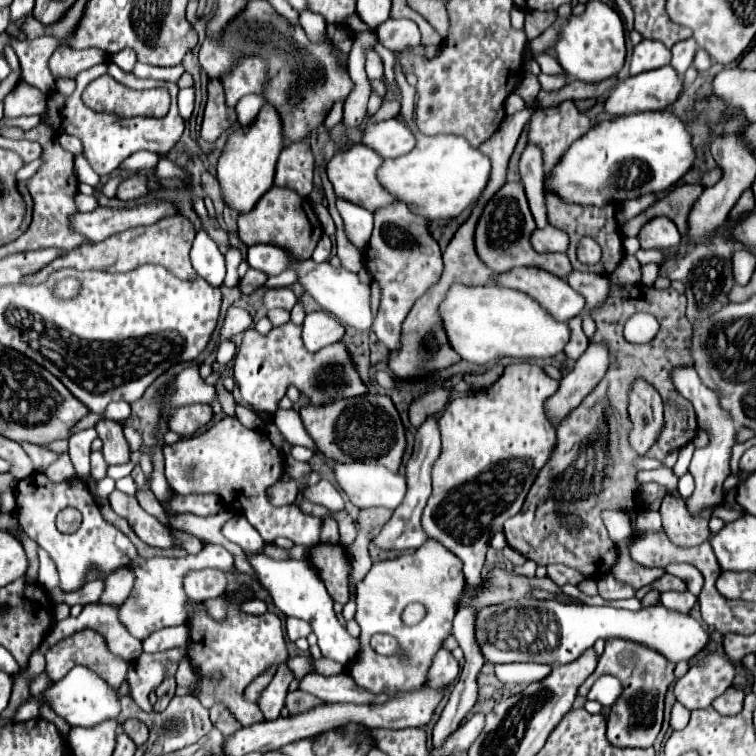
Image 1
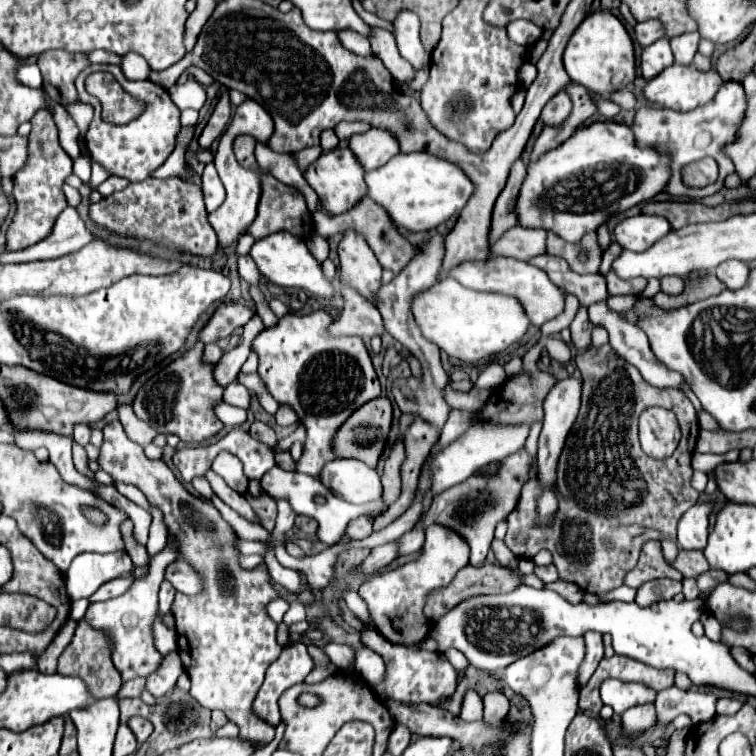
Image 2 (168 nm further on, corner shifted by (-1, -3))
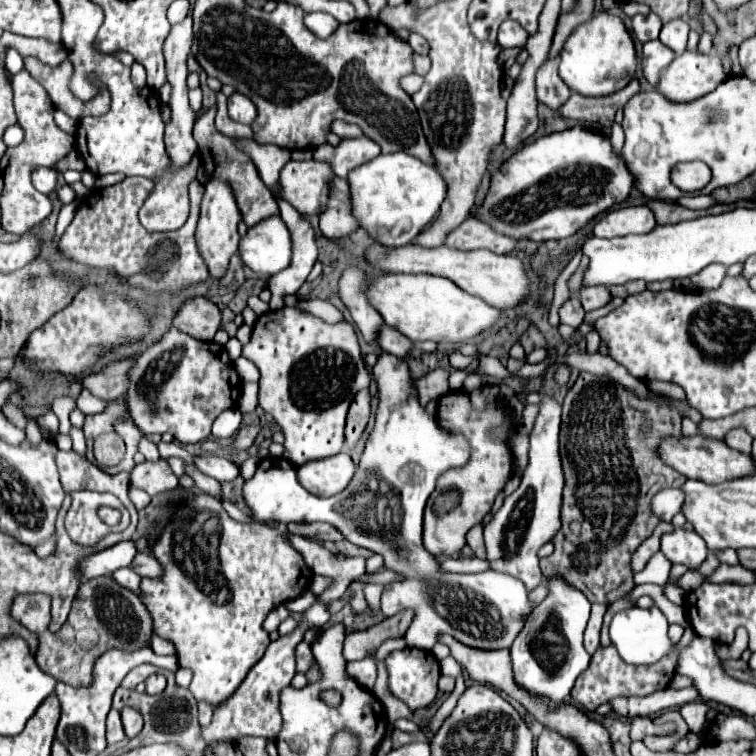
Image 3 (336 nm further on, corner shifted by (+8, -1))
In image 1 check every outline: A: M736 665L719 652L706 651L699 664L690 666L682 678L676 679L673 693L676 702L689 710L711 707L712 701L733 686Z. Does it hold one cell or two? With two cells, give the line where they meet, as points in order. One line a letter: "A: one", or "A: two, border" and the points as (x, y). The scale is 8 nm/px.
A: one

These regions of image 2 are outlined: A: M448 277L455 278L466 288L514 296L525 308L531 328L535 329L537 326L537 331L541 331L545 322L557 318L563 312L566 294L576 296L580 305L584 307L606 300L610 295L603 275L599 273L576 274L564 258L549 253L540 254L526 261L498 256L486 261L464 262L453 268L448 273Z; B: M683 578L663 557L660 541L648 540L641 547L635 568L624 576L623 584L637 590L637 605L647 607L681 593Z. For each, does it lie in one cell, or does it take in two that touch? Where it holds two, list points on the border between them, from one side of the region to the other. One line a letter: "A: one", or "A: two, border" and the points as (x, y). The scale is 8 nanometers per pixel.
A: two, border (526, 262), (540, 267), (566, 293)
B: two, border (681, 581), (670, 578), (650, 579), (636, 589)

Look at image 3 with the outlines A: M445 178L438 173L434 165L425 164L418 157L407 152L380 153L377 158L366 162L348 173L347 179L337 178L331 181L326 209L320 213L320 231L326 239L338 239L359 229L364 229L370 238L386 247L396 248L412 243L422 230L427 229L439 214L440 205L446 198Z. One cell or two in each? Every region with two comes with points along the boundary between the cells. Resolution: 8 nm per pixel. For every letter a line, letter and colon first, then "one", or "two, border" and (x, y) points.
A: two, border (347, 179), (352, 205), (351, 212), (359, 228)

